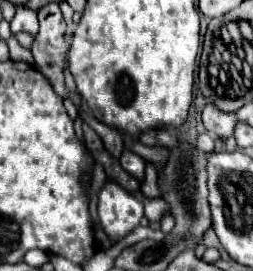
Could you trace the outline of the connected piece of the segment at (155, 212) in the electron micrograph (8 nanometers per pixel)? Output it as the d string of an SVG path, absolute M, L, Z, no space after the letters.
M136 191L136 193L132 193L132 195L134 195L138 201L144 203L144 213L146 213L146 217L150 219L150 223L160 221L160 219L162 219L162 213L168 211L168 205L166 205L164 199L160 199L160 197L156 197L156 199L144 197L142 191Z

